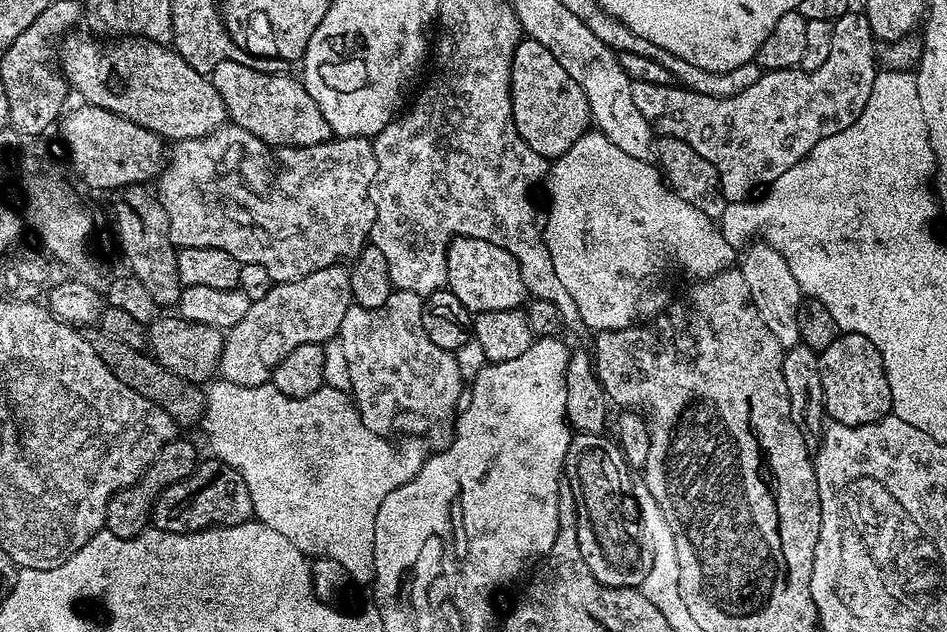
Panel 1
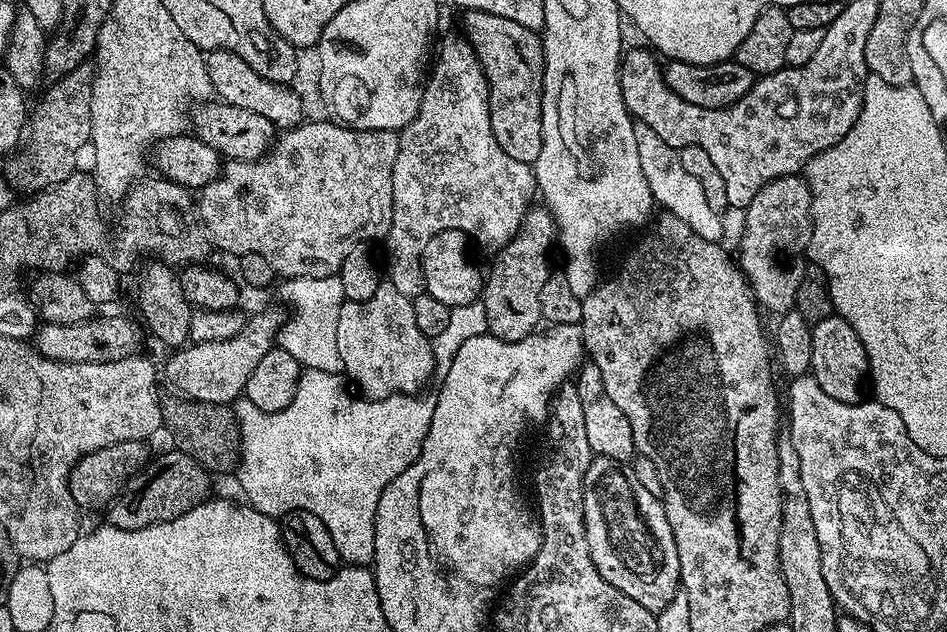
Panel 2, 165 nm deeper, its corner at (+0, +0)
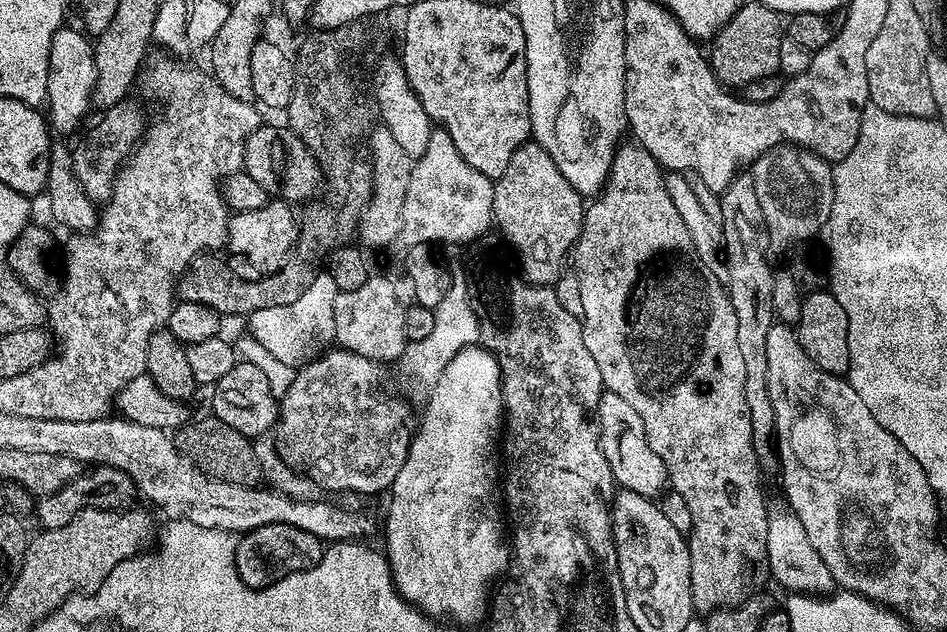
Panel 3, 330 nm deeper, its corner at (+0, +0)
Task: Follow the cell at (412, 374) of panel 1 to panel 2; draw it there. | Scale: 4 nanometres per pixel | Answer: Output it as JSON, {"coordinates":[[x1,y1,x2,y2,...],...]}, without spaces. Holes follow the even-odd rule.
{"coordinates":[[381,282,370,298,362,302,345,300,342,306,338,351,343,371,365,397,383,398,394,392,416,394,421,391,420,384,432,376,438,357,433,341,424,336,422,330,418,330,418,322,414,322,412,301,413,297,394,290,392,284]]}

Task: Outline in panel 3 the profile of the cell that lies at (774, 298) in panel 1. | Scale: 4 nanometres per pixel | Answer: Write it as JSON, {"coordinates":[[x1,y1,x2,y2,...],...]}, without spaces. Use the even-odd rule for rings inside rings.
{"coordinates":[[798,144,774,146,750,165,758,206,762,206,762,215,766,217,768,246,773,253,787,253,797,244,811,241,823,233,826,218,830,218,830,206,834,202,832,169,829,161]]}

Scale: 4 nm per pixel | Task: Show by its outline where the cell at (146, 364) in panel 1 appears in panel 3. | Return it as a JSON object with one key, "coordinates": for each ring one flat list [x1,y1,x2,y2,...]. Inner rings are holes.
{"coordinates":[[211,414,205,416,205,420,193,419,175,433,177,448,208,476,218,478,222,482,234,482,238,486,257,487,264,480,264,468,260,465,257,445,252,445,255,443,249,437,238,434,234,426,226,426,226,422]]}

